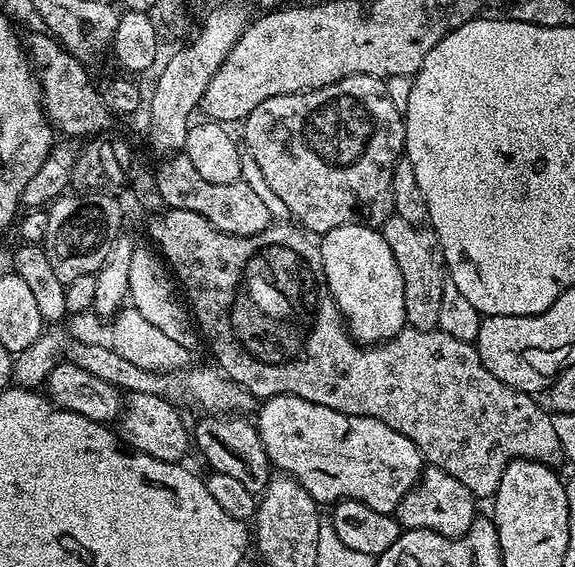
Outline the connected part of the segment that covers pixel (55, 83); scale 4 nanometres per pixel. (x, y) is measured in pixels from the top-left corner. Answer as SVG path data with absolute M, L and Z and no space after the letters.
M41 30L33 32L29 40L27 36L27 55L41 85L41 103L44 104L54 129L62 137L93 138L115 123L113 113L107 110L107 106L103 106L103 98L97 92L94 77L89 77L89 72L85 69L88 67L75 59L58 40Z

